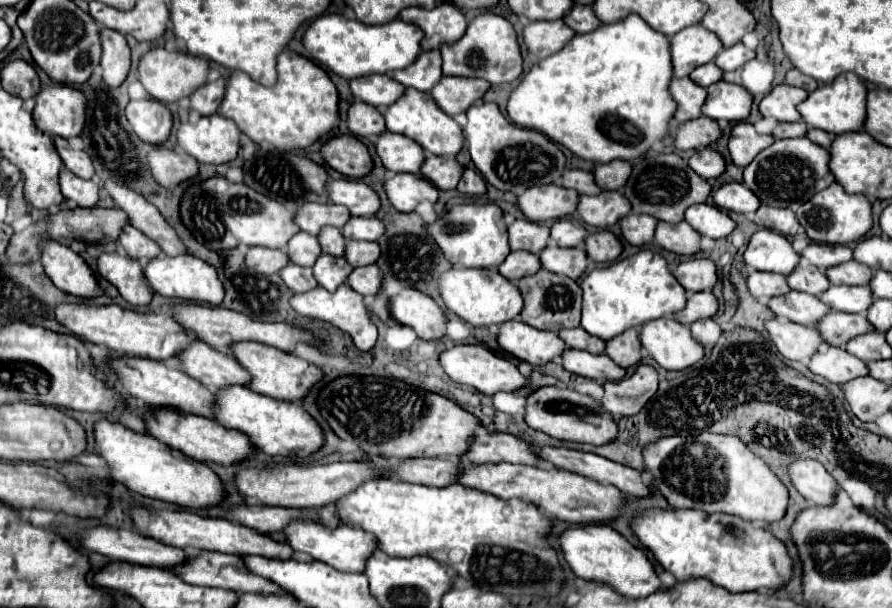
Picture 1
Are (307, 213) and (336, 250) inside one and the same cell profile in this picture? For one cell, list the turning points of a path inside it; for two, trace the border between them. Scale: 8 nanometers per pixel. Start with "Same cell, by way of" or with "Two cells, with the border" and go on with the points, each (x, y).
Two cells, with the border (317, 236), (324, 226), (335, 226), (336, 228), (340, 229)

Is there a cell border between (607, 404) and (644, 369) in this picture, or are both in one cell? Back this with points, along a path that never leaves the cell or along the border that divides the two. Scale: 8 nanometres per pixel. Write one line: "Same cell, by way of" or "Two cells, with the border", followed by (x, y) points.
Same cell, by way of (608, 394), (646, 381)

